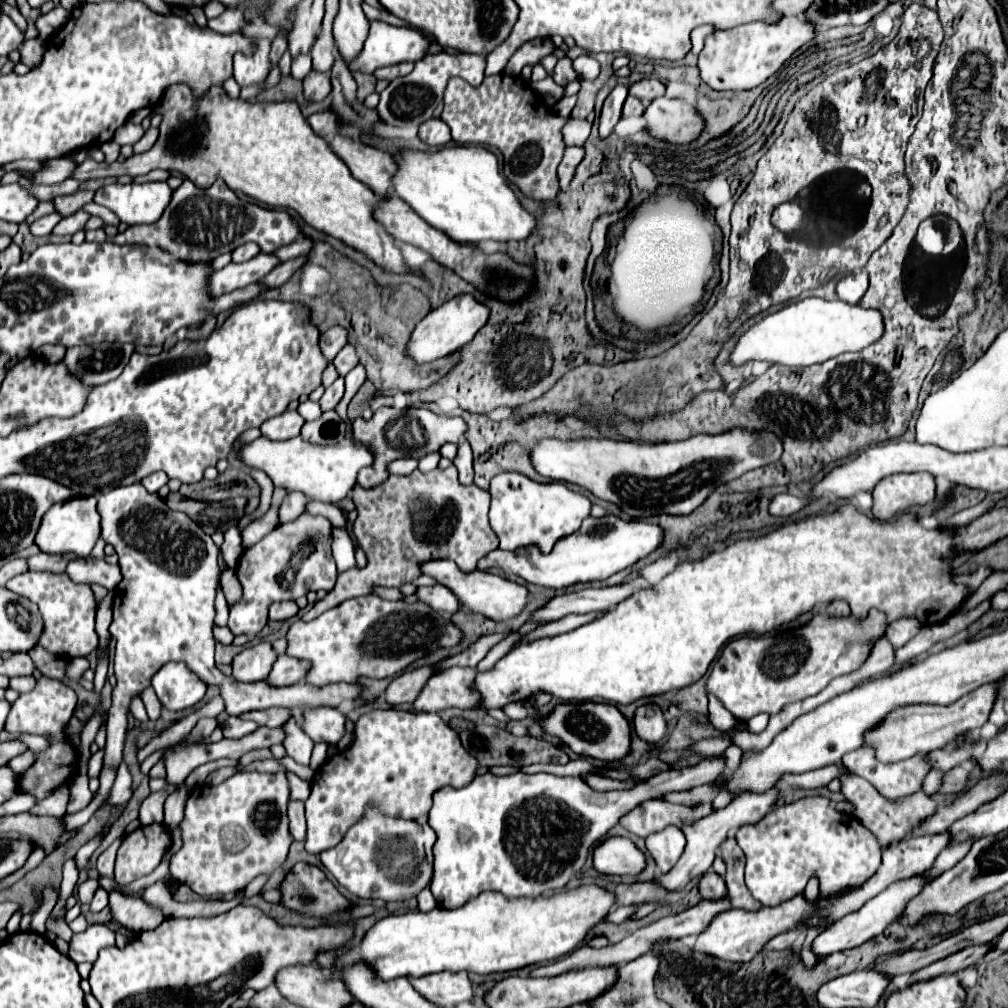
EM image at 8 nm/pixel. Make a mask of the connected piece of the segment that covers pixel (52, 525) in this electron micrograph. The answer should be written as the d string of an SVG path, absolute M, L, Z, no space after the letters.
M72 498L66 504L58 504L46 512L40 530L36 534L36 544L46 554L76 554L78 558L88 558L92 548L100 538L100 514L96 510L96 498Z

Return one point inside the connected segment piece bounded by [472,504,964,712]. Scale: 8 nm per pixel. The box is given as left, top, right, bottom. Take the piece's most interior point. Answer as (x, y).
(662, 639)

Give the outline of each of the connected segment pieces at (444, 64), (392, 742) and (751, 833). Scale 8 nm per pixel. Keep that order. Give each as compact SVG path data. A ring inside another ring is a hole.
M440 52L440 54L427 55L416 62L414 70L408 76L400 76L394 80L394 90L388 88L382 92L382 104L378 104L376 110L386 124L420 126L422 122L432 118L436 106L442 102L442 96L450 78L458 76L466 80L470 86L480 86L484 80L484 66L486 66L486 56L478 56L478 54L450 56L446 52Z
M372 710L362 714L356 722L356 740L348 750L342 750L334 758L328 758L316 772L312 780L312 794L306 800L306 820L308 820L308 838L306 852L320 854L334 848L346 834L346 830L360 820L364 806L374 802L382 806L382 812L388 816L416 820L426 816L432 806L432 794L442 786L462 788L466 786L476 772L474 758L466 756L466 750L460 744L458 734L438 716L424 712L402 712L402 710Z
M782 806L778 810L768 812L760 822L742 826L736 832L736 842L746 856L746 888L764 906L778 906L778 904L802 894L812 876L816 876L820 880L820 896L828 898L832 894L842 892L844 888L852 888L852 886L866 882L878 870L882 846L872 832L826 830L824 836L812 836L812 830L808 830L808 822L804 822L804 820L798 822L798 820L800 820L800 810L786 812L786 806Z

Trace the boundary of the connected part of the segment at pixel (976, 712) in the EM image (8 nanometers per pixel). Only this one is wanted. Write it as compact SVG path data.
M986 684L978 688L976 692L970 692L948 706L936 706L936 704L916 704L910 708L900 708L894 716L890 716L888 724L882 726L882 730L872 732L870 740L866 740L868 746L874 746L878 752L878 760L882 762L898 762L906 760L918 752L930 752L944 748L954 738L962 736L964 732L976 732L990 714L990 704L994 704L994 684Z

